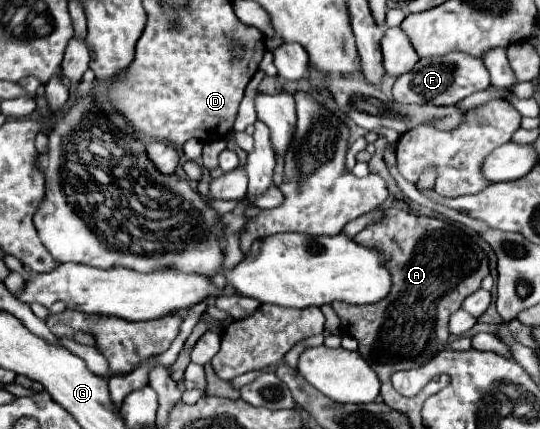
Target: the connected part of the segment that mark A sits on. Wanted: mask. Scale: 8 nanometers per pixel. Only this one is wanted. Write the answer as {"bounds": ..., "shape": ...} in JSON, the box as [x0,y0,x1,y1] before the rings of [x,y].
{"bounds":[332,209,490,413],"shape":[[[386,209],[384,219],[366,227],[362,233],[358,233],[354,237],[354,241],[368,245],[368,247],[382,249],[384,257],[388,259],[390,271],[392,271],[392,291],[384,301],[380,301],[376,305],[348,305],[348,303],[334,301],[332,307],[334,307],[336,315],[340,317],[340,331],[358,341],[358,351],[370,361],[372,369],[378,373],[380,383],[382,383],[384,403],[390,409],[404,413],[404,395],[394,391],[392,383],[390,383],[392,373],[396,373],[400,369],[420,367],[430,359],[430,355],[436,355],[438,351],[442,351],[448,345],[448,337],[450,337],[448,319],[454,311],[460,309],[466,295],[480,289],[482,279],[490,273],[488,257],[480,249],[480,245],[466,231],[458,229],[456,225],[434,219],[434,217],[416,217],[402,209]]]}

